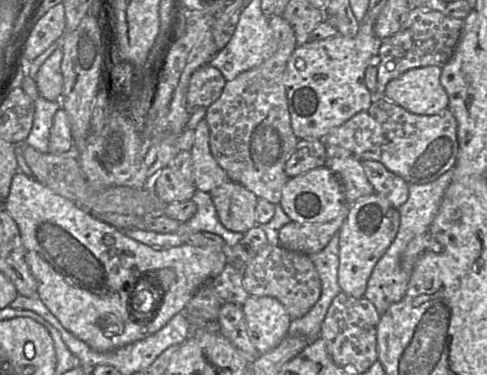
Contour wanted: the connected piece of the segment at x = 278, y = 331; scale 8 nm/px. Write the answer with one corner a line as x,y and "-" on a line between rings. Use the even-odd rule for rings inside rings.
250,295
242,311
249,338
259,354
278,346
288,334
292,319
276,298

